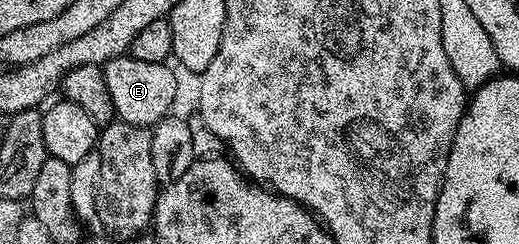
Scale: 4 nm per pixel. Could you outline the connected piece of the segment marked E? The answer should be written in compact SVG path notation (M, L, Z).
M132 54L120 55L107 61L103 70L107 81L107 91L111 93L114 116L131 125L143 125L152 129L159 120L170 114L174 110L173 102L177 99L177 75L169 66L168 62L139 61L134 59Z

